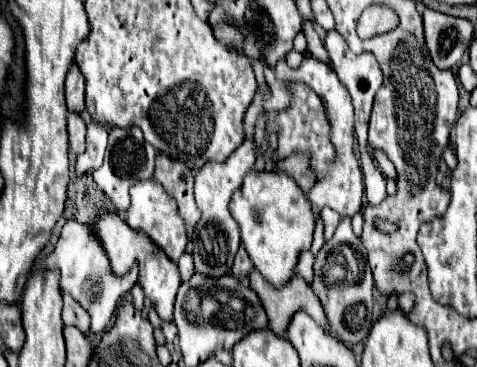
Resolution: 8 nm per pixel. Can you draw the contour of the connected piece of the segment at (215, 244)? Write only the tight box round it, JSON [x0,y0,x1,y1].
[192,140,256,278]

